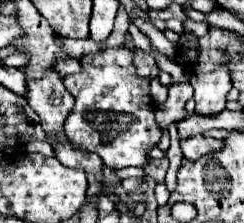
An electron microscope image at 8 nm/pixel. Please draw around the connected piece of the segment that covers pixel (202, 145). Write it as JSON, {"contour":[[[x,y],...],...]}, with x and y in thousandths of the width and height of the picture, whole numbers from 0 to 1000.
{"contour":[[[832,601],[816,610],[783,610],[783,619],[742,619],[742,673],[750,673],[750,700],[775,709],[775,717],[807,717],[816,700],[848,691],[848,682],[873,682],[881,664],[906,664],[906,628],[865,628],[865,619],[840,619]]]}

